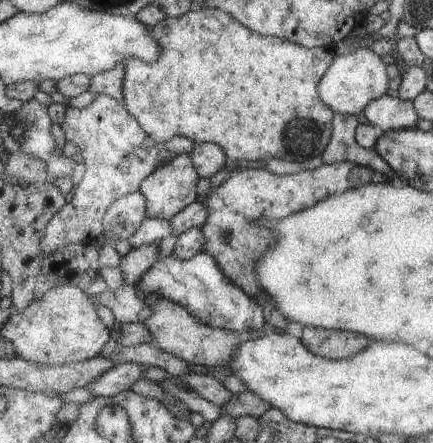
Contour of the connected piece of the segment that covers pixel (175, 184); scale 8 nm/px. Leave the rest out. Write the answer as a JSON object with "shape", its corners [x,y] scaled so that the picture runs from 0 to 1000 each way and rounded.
{"shape":[[[423,345],[404,359],[395,359],[383,372],[367,377],[321,422],[321,431],[337,447],[337,488],[346,494],[388,499],[400,494],[411,479],[457,447],[455,411],[460,404],[462,397],[436,348]]]}

